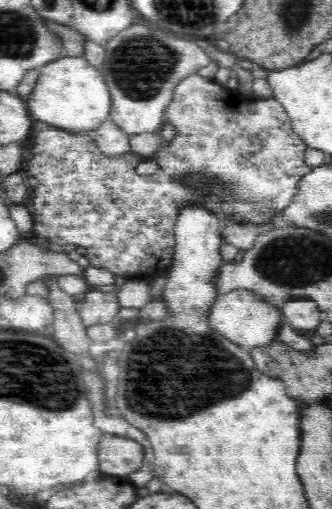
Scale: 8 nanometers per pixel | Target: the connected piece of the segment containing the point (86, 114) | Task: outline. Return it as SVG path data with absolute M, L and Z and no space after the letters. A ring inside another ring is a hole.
M78 54L62 55L54 61L44 64L36 84L33 86L32 93L25 101L27 112L32 119L64 131L95 130L104 120L109 118L111 110L111 97L101 71L94 68L85 55Z

